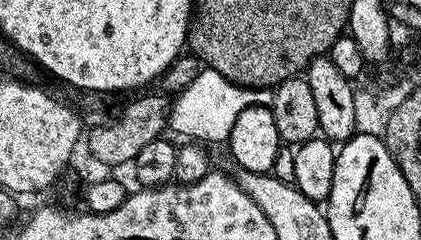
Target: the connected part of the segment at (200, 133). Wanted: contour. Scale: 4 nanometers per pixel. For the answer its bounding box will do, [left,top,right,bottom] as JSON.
[170,67,271,143]

